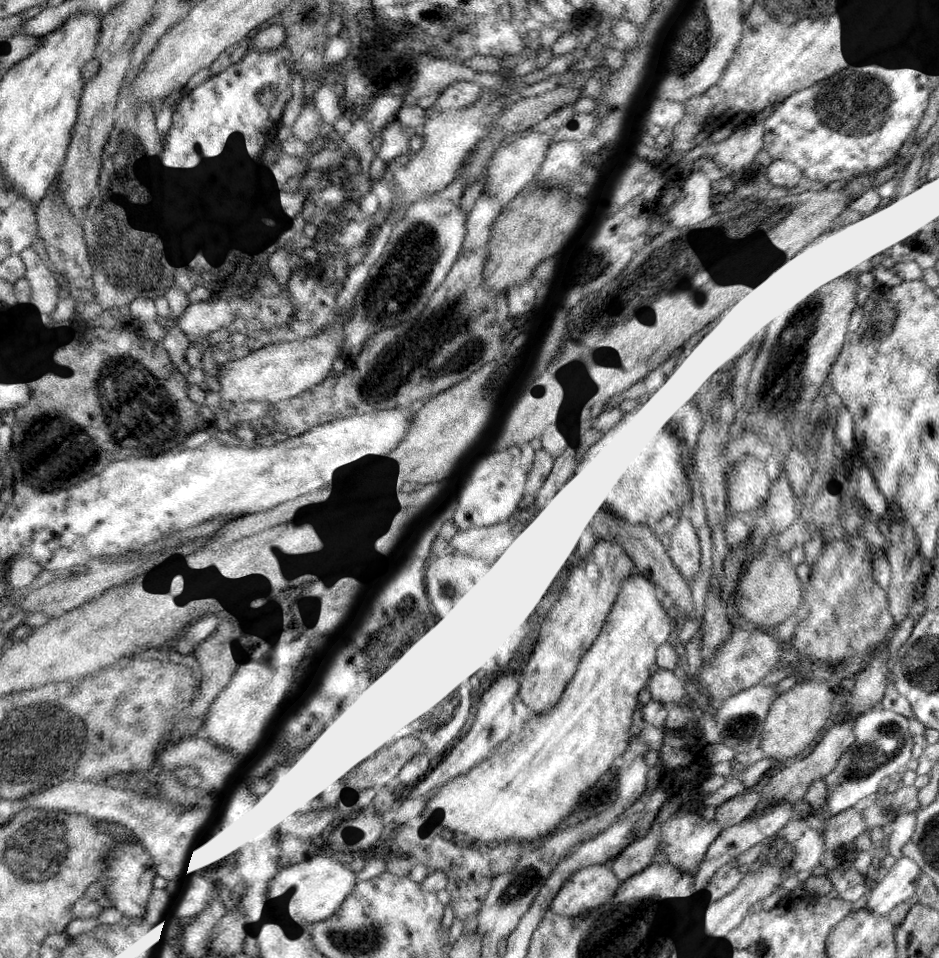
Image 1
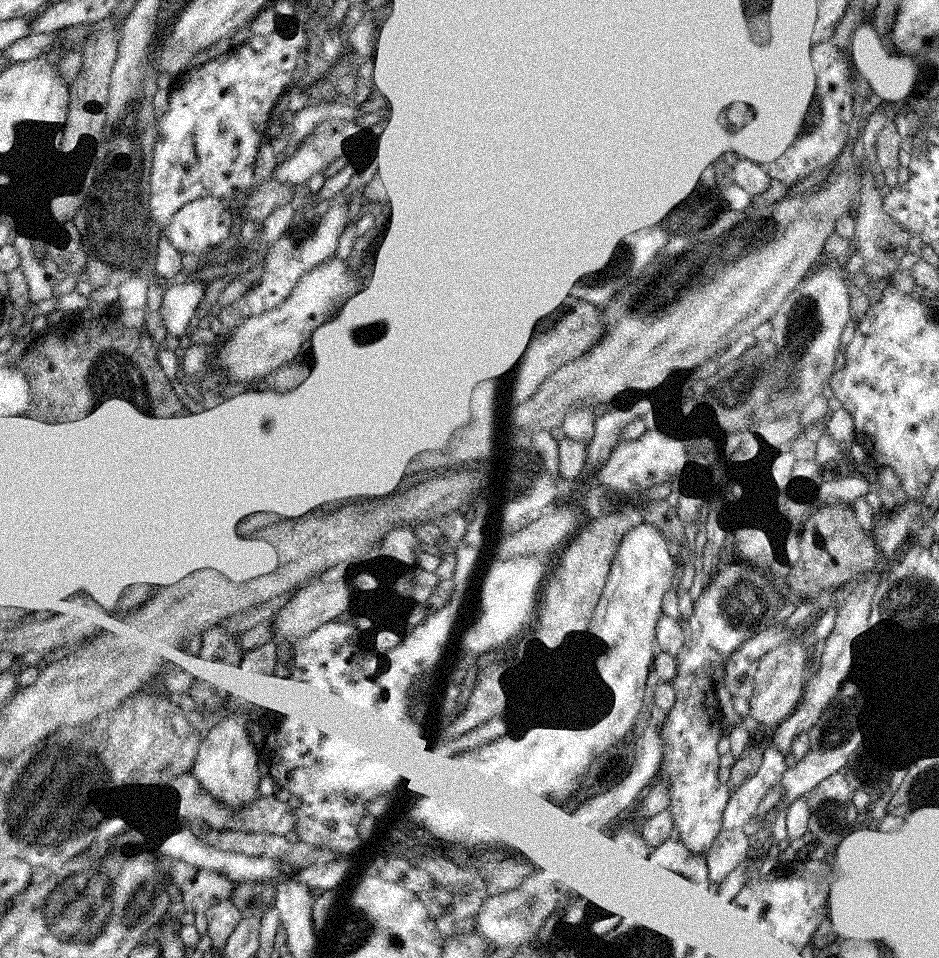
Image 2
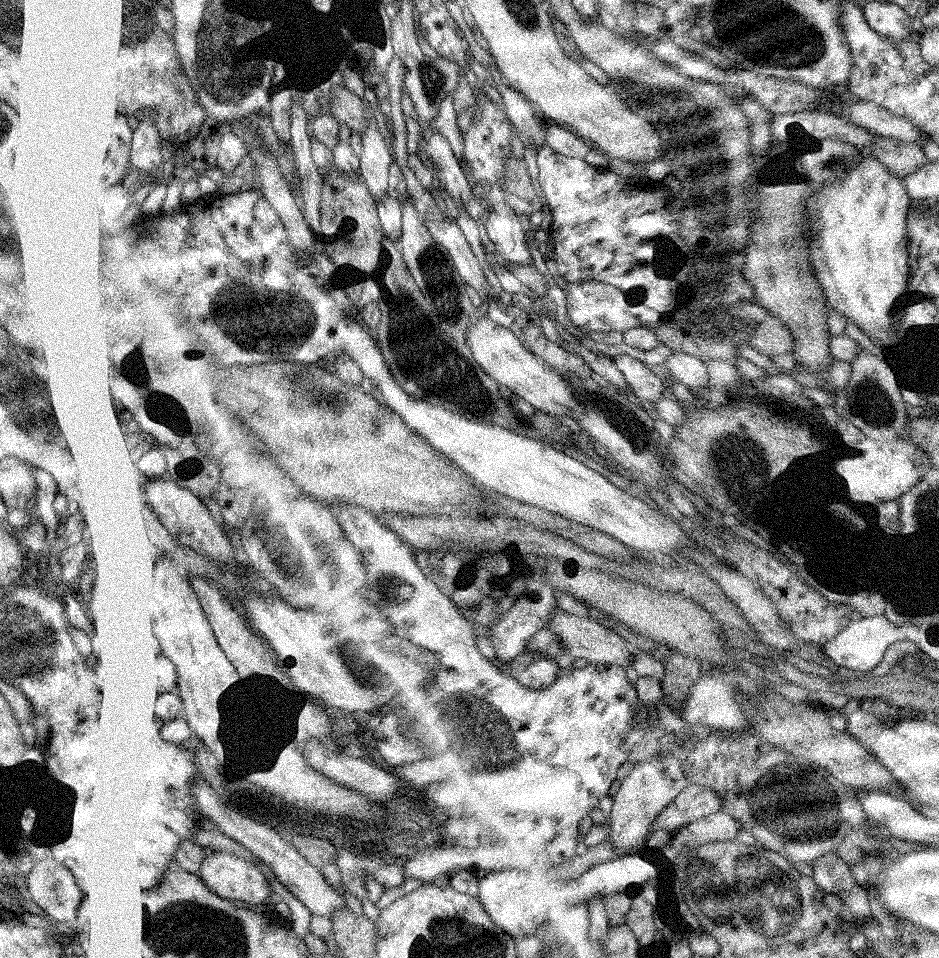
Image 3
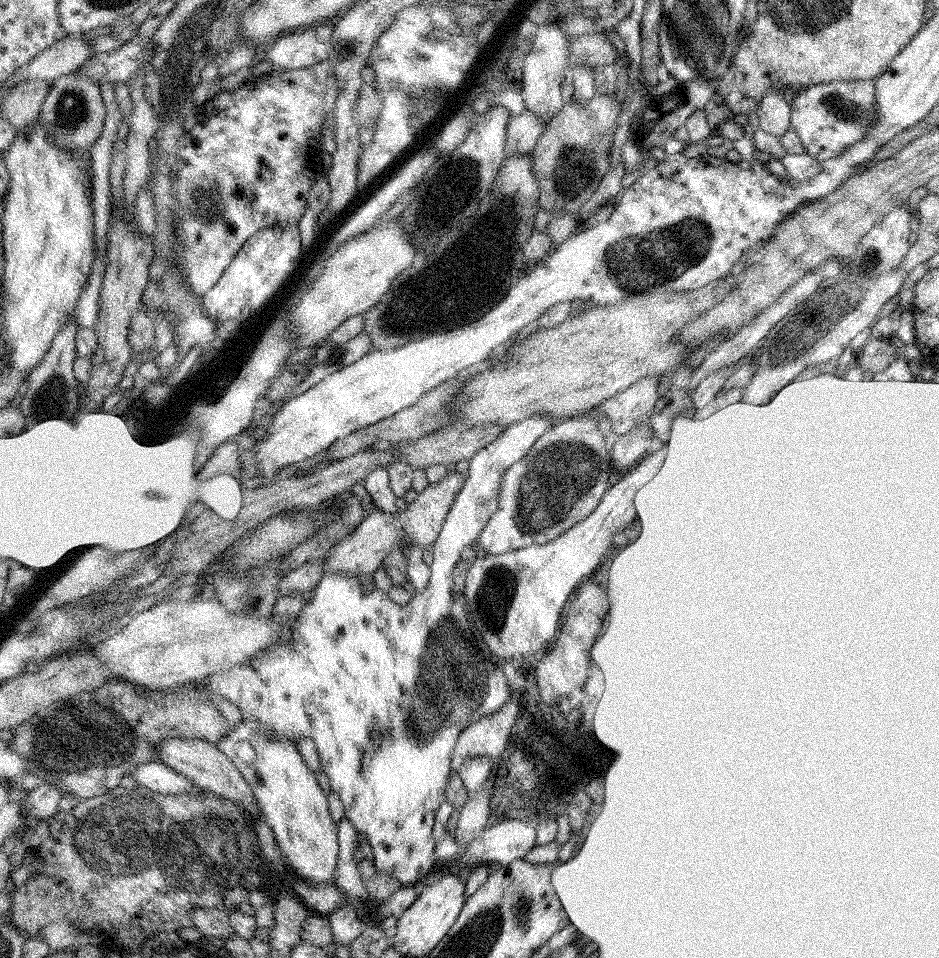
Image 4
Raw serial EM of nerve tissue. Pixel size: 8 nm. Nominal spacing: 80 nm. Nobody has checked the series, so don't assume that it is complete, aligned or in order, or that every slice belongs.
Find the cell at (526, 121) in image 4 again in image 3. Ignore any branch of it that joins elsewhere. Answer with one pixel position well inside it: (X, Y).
(388, 211)

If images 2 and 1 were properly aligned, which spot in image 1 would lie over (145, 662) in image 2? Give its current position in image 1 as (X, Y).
(151, 626)

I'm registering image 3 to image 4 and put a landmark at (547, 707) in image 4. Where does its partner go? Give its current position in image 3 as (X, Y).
(335, 761)

